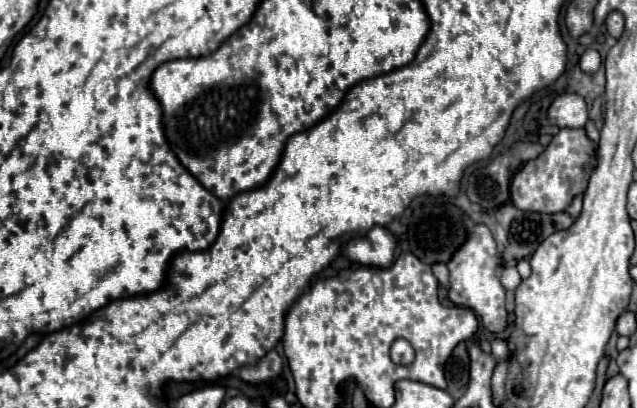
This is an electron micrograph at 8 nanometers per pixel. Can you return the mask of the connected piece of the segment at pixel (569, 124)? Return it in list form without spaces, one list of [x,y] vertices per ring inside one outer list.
[[[561,94],[549,106],[549,122],[559,128],[583,128],[587,104],[579,94]]]

